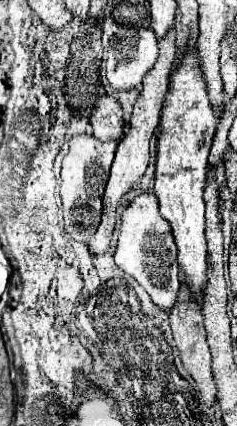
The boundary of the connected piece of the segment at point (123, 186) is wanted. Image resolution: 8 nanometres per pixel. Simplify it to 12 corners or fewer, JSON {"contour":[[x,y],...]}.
{"contour":[[175,27],[143,77],[129,131],[119,141],[91,253],[109,247],[115,211],[149,163],[149,139],[177,57]]}

